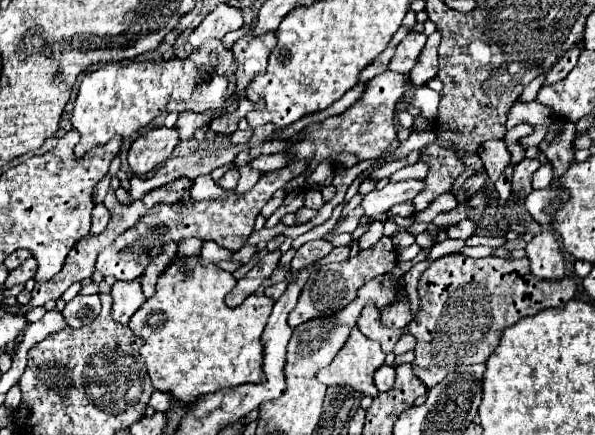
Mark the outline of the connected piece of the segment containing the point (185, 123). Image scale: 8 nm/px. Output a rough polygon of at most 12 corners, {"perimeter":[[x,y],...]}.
{"perimeter":[[220,110],[180,112],[176,128],[180,138],[194,136],[208,126]]}

